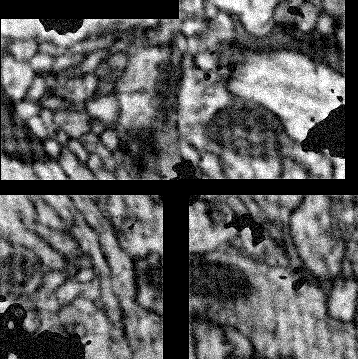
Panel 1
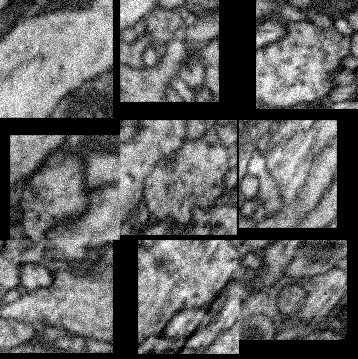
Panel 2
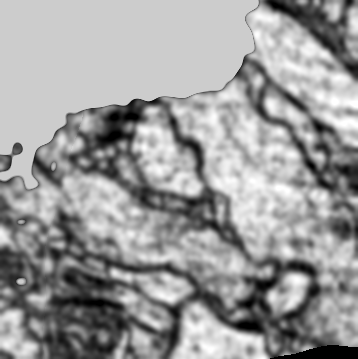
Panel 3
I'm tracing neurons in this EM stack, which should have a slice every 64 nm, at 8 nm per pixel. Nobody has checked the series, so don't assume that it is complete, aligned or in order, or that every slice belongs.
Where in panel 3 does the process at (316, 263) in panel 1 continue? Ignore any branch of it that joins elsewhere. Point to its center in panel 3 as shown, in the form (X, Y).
(276, 106)

